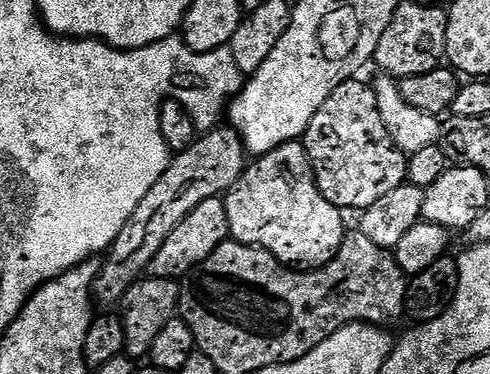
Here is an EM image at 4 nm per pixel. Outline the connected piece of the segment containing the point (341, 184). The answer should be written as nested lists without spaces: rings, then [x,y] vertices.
[[[354,77],[339,85],[339,89],[323,101],[323,109],[311,117],[311,125],[303,136],[313,176],[323,197],[342,209],[354,207],[357,213],[366,211],[375,201],[383,201],[387,193],[395,193],[409,174],[407,156],[391,141],[372,86],[359,80]]]

